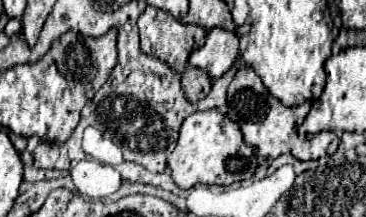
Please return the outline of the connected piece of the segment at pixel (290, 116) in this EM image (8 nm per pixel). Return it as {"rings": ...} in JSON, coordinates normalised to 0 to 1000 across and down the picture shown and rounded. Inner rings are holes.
{"rings":[[[689,309],[650,318],[650,336],[639,346],[639,364],[623,401],[623,521],[617,521],[617,539],[656,576],[661,622],[667,622],[667,659],[683,668],[699,696],[699,714],[754,733],[760,714],[792,705],[822,742],[866,737],[852,733],[847,705],[836,696],[842,687],[836,650],[852,622],[828,636],[814,622],[809,594],[809,576],[820,558],[831,558],[842,512],[847,512],[847,475],[831,475],[820,493],[776,493],[754,447],[738,438],[738,419],[716,392],[699,327],[689,327]]]}

